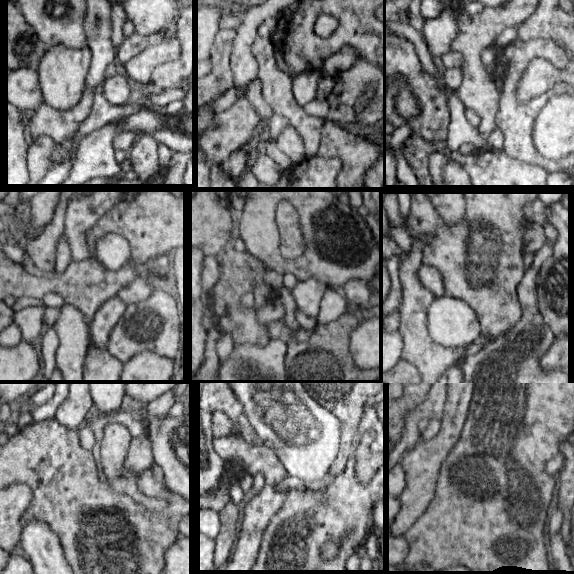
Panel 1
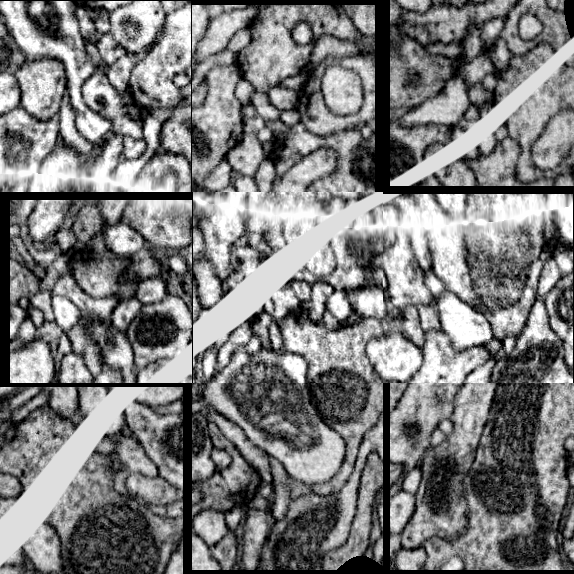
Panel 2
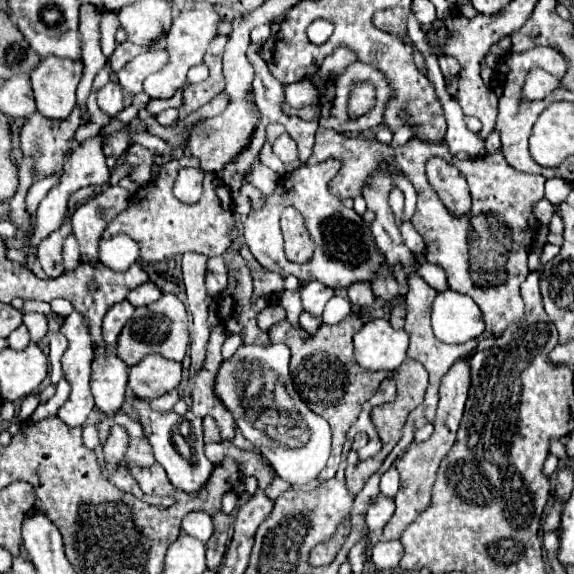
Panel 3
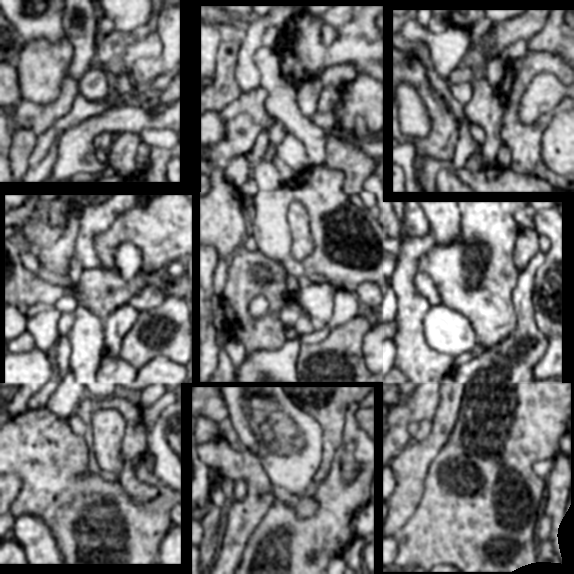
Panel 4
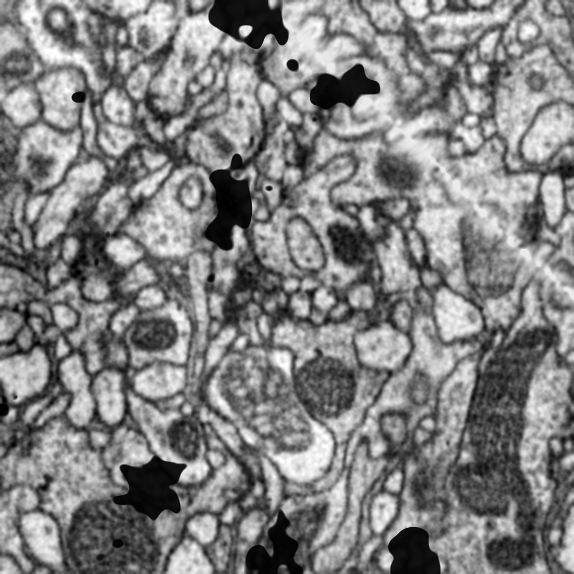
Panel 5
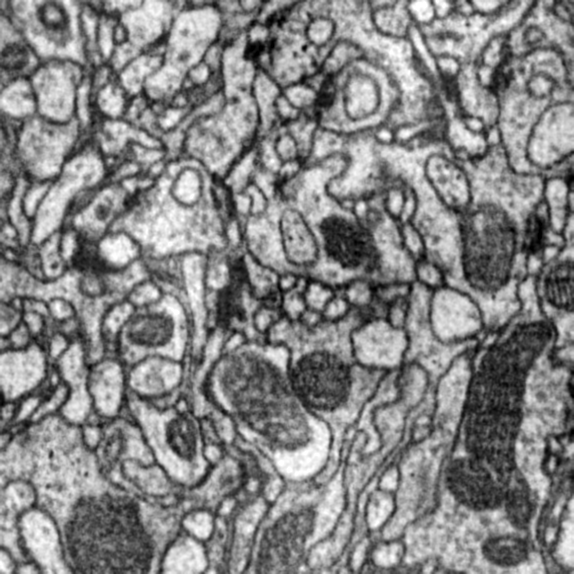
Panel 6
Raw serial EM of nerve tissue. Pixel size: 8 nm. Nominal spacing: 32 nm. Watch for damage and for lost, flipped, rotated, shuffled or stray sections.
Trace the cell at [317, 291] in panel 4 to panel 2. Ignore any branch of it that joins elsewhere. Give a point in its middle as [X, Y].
[340, 306]

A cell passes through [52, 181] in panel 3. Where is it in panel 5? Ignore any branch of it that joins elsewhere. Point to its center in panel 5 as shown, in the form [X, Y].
[32, 209]

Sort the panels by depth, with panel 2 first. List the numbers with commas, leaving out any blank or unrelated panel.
2, 5, 6, 3, 1, 4

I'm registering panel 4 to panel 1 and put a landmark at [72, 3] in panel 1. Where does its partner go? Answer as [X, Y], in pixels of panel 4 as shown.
[52, 0]

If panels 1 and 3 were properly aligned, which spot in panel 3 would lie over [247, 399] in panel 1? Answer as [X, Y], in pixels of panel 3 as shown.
[239, 403]

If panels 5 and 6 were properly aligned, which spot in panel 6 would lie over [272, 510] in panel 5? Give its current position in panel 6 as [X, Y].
[268, 506]

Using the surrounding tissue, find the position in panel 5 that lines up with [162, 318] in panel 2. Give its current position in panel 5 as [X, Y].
[160, 323]

